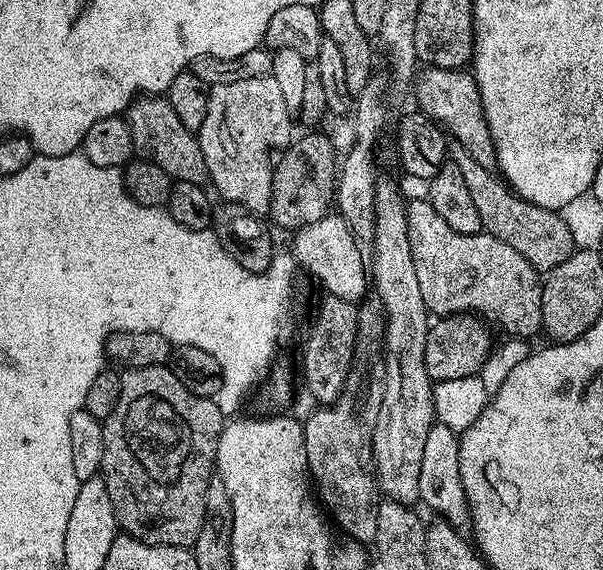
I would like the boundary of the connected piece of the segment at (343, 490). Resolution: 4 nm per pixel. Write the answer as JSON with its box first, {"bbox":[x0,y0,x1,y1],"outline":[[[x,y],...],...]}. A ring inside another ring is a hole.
{"bbox":[303,302,387,545],"outline":[[[378,302],[366,303],[362,304],[364,307],[358,308],[359,332],[355,342],[355,356],[343,391],[335,403],[319,405],[305,419],[303,436],[307,469],[322,506],[329,515],[331,510],[330,518],[337,527],[339,522],[338,530],[346,538],[371,545],[377,537],[377,484],[373,474],[371,442],[383,400],[385,365],[381,348],[387,321],[384,308]]]}

